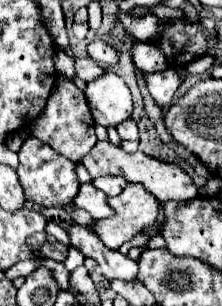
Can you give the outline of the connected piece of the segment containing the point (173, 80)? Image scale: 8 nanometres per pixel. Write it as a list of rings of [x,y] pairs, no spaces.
[[[134,66],[134,70],[136,70],[136,74],[140,74],[144,78],[146,86],[148,86],[148,92],[158,106],[164,108],[164,106],[172,104],[174,92],[180,86],[178,74],[172,68],[168,68],[168,72],[156,72],[156,74],[146,74],[146,72],[138,70],[136,66]]]

